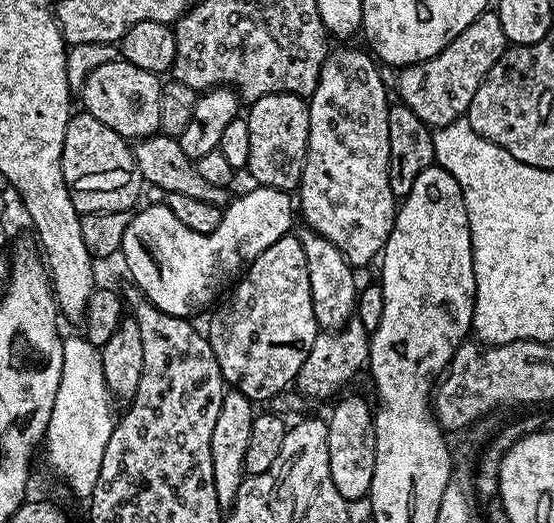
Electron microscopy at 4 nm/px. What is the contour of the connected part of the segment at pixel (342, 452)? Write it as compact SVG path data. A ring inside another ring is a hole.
M357 397L342 399L335 403L338 404L327 419L329 462L335 489L350 502L368 494L371 479L374 477L373 411Z

